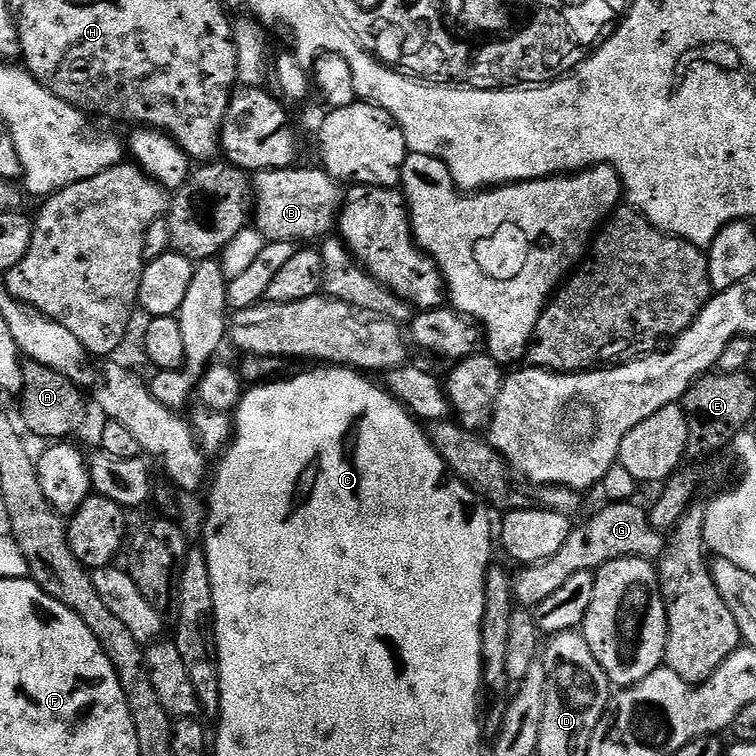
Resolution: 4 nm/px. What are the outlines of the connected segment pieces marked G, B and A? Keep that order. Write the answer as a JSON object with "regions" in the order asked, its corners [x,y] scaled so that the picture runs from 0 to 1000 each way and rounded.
{"regions":[[[[804,664],[798,669],[800,672],[795,677],[786,679],[774,693],[763,692],[758,697],[749,722],[743,722],[743,728],[738,728],[738,733],[733,733],[733,738],[722,738],[710,746],[689,750],[687,753],[688,758],[681,758],[680,794],[684,800],[698,807],[708,806],[709,800],[717,798],[722,791],[728,791],[728,786],[733,786],[733,780],[739,780],[749,771],[749,765],[754,765],[766,757],[787,758],[790,751],[796,750],[798,746],[808,741],[837,735],[839,738],[849,738],[864,743],[872,742],[878,733],[881,714],[874,700],[862,692],[858,679],[853,673],[851,677],[841,668],[841,664]]],[[[397,221],[356,222],[352,228],[337,229],[336,299],[349,311],[351,319],[362,323],[418,320],[446,300],[452,269],[451,245],[427,221]]],[[[36,478],[32,481],[30,516],[25,522],[26,558],[30,567],[56,579],[58,585],[77,585],[106,567],[114,558],[116,545],[107,515],[65,485]]]]}

